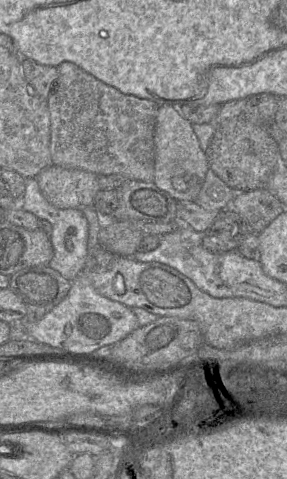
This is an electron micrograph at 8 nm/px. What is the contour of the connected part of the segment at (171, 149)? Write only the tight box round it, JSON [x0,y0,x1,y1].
[153,105,209,202]

